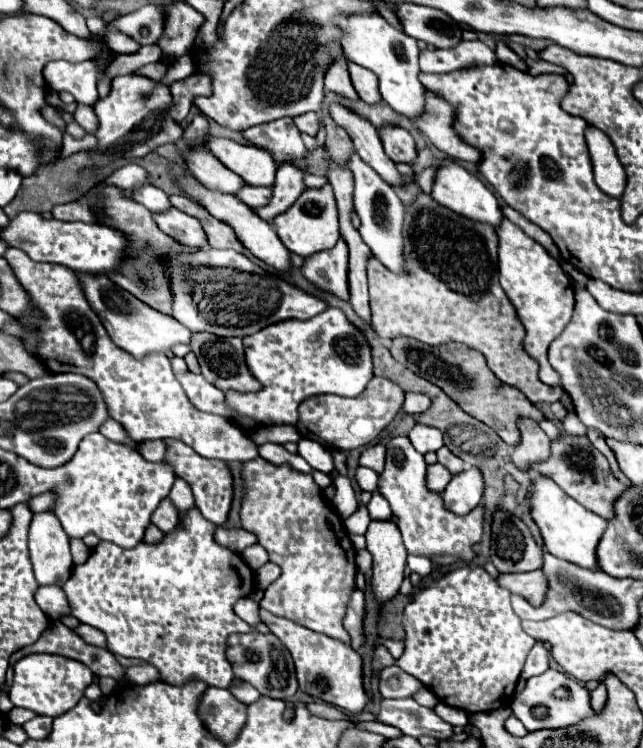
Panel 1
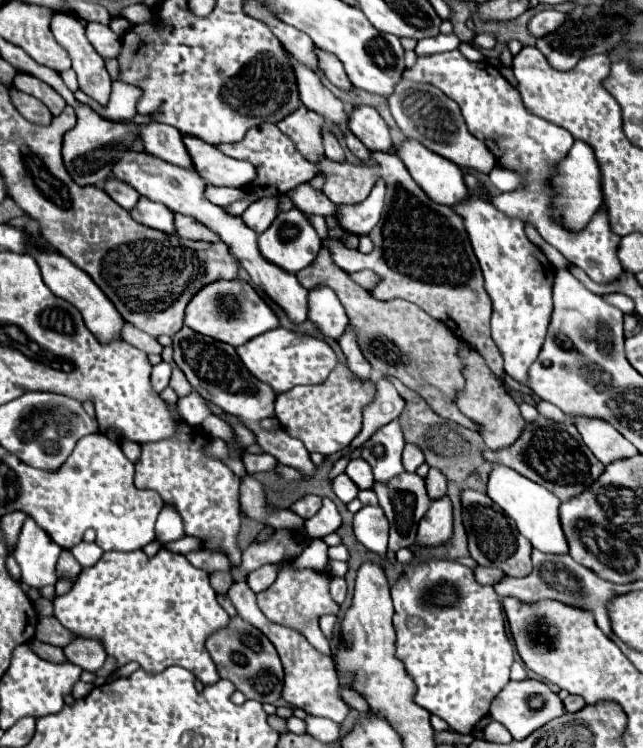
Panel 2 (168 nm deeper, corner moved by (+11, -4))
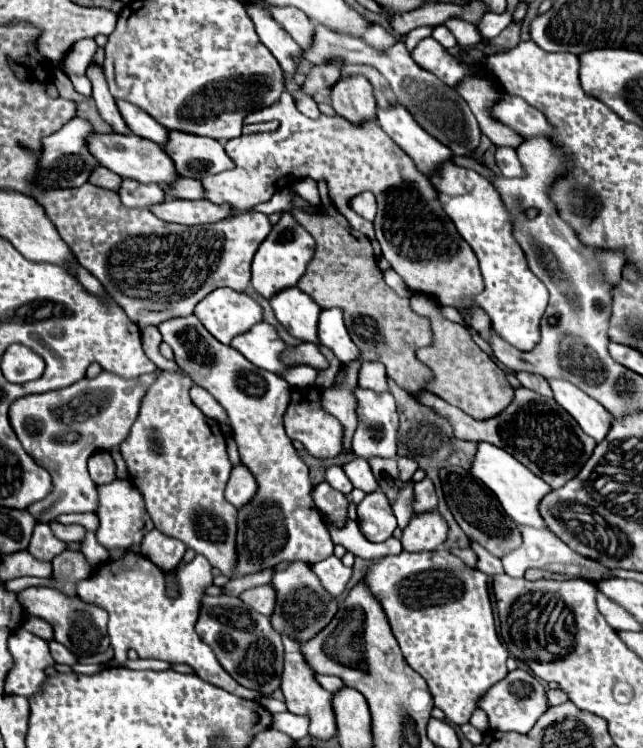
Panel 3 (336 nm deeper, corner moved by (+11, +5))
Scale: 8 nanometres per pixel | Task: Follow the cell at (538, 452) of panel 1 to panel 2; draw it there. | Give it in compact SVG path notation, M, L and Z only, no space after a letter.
M461 342L461 358L463 358L463 374L465 374L465 390L457 394L457 406L459 410L481 424L481 436L489 450L505 450L505 446L513 446L517 438L521 438L521 428L525 428L525 420L519 412L519 406L515 400L505 392L503 384L495 378L495 374L489 370L489 366L483 362L483 358L469 348L469 344Z

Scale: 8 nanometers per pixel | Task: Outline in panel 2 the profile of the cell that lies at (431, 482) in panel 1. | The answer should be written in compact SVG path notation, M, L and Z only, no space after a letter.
M403 472L397 478L393 478L387 484L377 484L377 498L379 498L379 506L383 508L389 524L391 524L391 532L389 532L389 550L397 552L399 548L409 548L415 544L417 540L417 524L423 518L423 514L427 512L431 498L425 490L425 478L421 478L419 474L409 474Z

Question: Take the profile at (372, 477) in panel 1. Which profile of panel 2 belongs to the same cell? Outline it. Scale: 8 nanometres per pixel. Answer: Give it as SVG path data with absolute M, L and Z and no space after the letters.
M343 472L333 480L333 490L337 494L337 498L345 504L349 504L353 498L357 498L357 486L353 486L353 480Z

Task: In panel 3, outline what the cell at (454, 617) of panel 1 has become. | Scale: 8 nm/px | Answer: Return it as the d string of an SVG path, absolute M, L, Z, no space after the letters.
M439 549L429 553L401 551L399 555L383 557L365 571L361 581L381 603L405 661L427 681L435 707L439 707L447 721L455 725L469 723L471 713L477 709L479 697L507 675L505 661L509 651L505 645L501 645L495 631L493 607L487 591L487 575L479 569L467 567L449 551Z

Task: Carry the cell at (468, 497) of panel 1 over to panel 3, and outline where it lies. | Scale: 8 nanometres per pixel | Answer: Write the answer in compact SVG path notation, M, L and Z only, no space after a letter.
M433 511L433 513L423 513L415 515L409 525L403 529L401 545L405 551L437 551L441 549L443 541L447 537L447 523L443 517Z

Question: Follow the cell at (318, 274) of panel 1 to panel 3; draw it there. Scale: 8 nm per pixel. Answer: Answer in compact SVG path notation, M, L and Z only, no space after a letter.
M325 309L325 311L321 311L321 317L319 317L319 339L343 363L361 359L357 345L353 345L349 333L345 329L341 309Z

